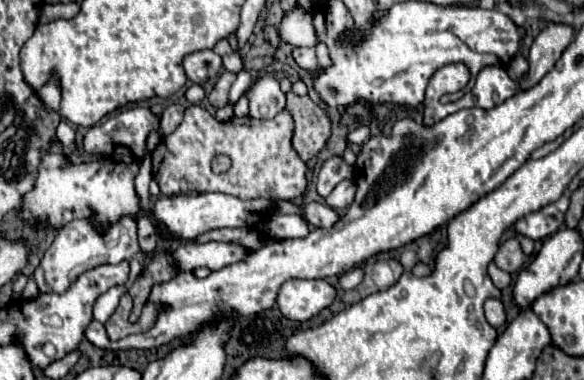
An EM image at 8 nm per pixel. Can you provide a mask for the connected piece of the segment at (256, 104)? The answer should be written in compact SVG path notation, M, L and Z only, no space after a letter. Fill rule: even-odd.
M271 75L259 77L249 89L249 115L253 119L273 119L285 107L285 93L279 89L279 81Z

